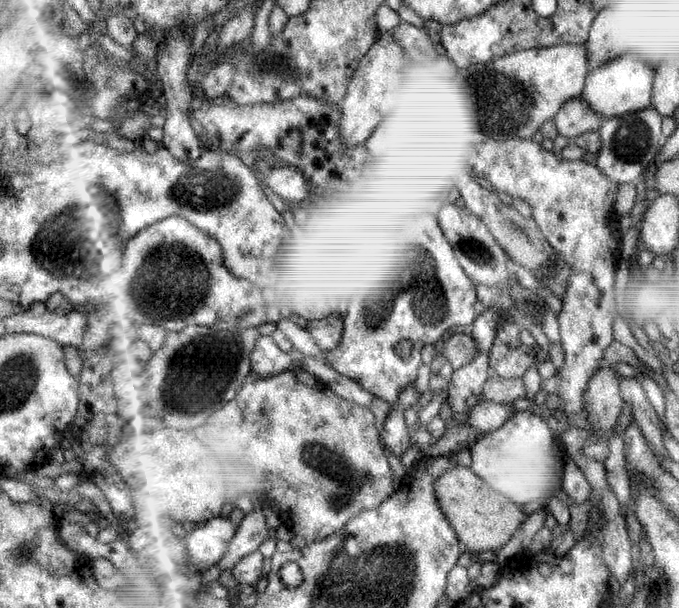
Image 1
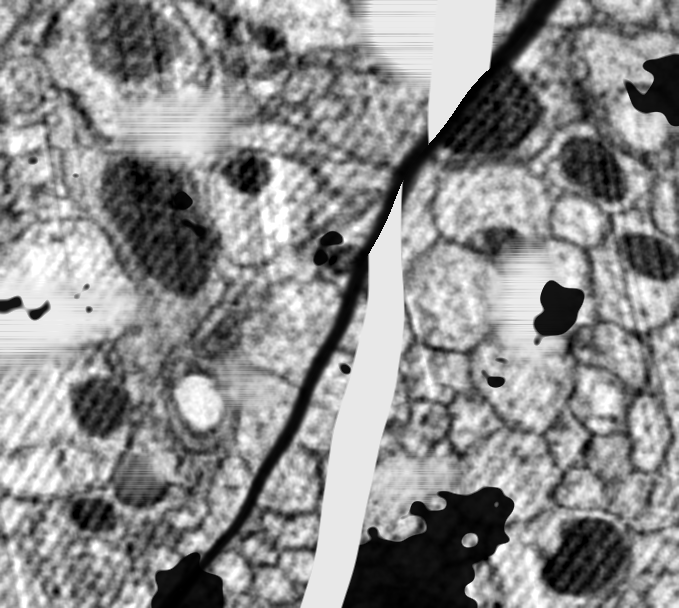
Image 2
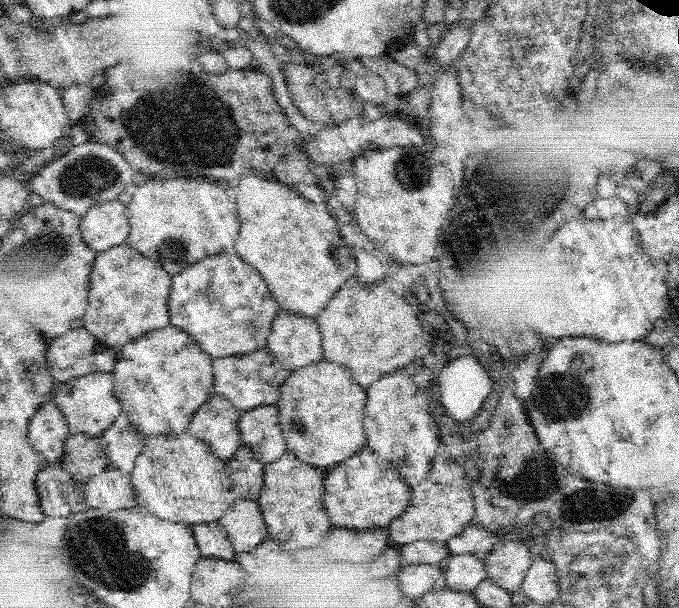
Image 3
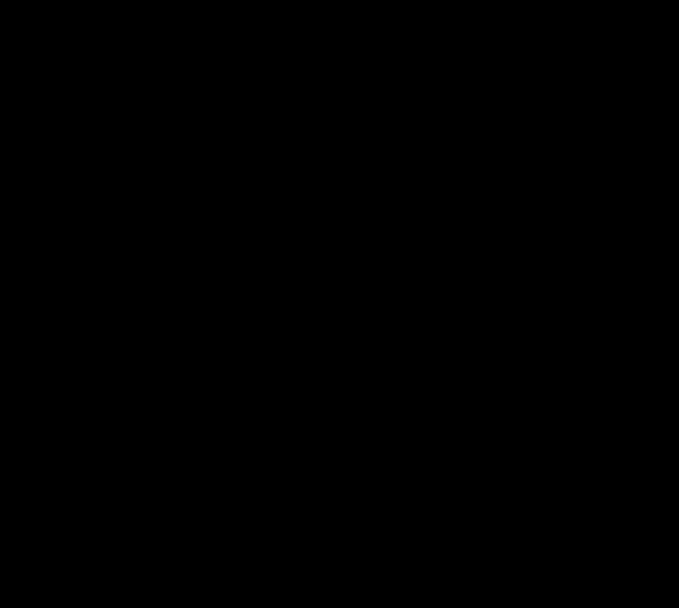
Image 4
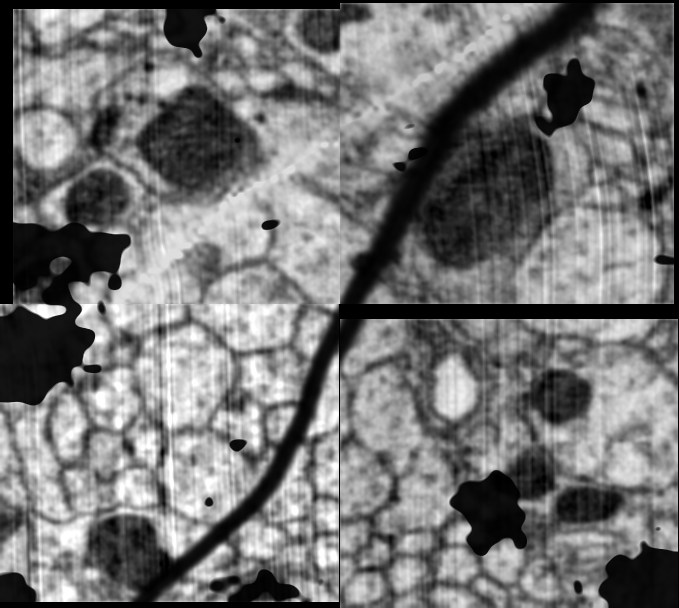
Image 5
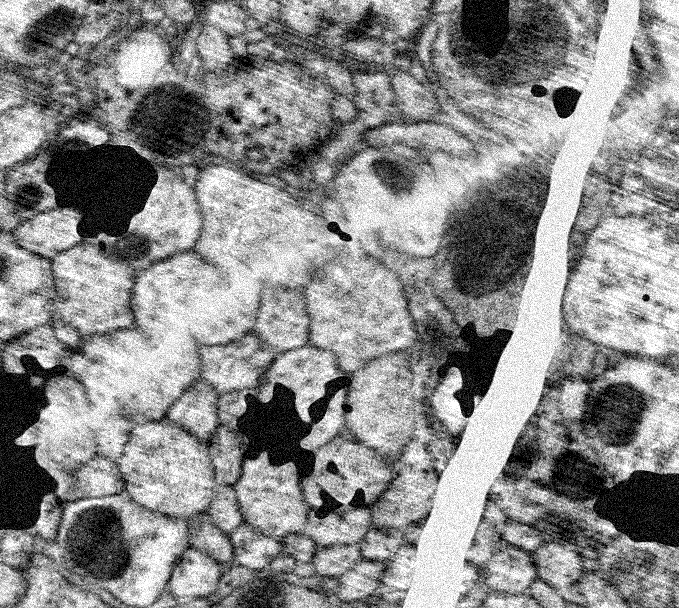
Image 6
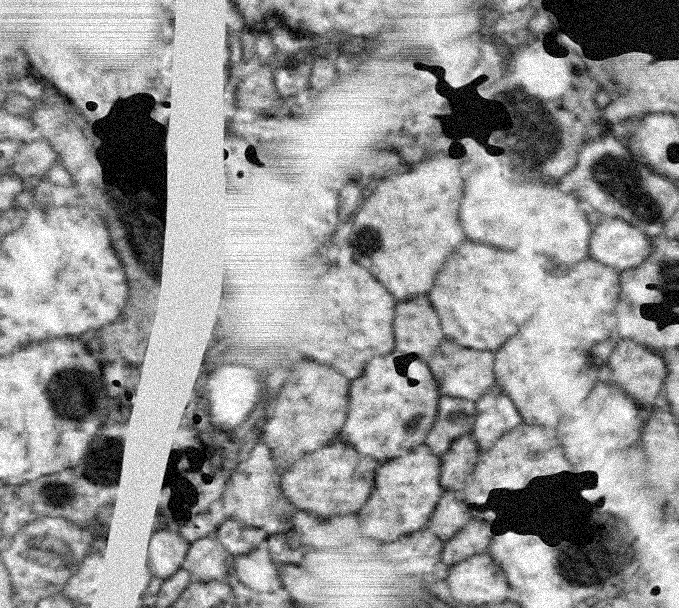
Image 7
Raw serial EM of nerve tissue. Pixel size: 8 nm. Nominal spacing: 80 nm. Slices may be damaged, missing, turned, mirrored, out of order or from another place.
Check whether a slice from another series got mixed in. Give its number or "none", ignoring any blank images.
1

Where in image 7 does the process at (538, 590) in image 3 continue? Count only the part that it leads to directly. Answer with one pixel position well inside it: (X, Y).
(94, 570)

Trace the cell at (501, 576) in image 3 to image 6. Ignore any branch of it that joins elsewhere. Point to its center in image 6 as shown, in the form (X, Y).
(561, 564)

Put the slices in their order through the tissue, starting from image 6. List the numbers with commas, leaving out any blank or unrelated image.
6, 7, 2, 5, 3

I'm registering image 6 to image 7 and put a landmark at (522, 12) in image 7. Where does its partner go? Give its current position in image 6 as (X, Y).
(159, 2)

